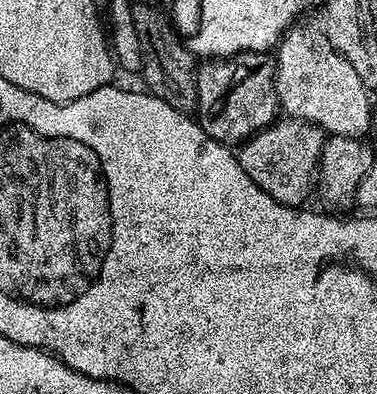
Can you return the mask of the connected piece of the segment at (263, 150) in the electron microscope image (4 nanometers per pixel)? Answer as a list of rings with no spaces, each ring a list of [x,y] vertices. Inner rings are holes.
[[[280,117],[253,135],[248,142],[240,144],[238,158],[242,169],[246,169],[246,177],[250,177],[258,189],[270,193],[270,197],[282,205],[298,207],[311,191],[313,194],[325,138],[325,132],[314,123],[308,123],[305,119]]]

